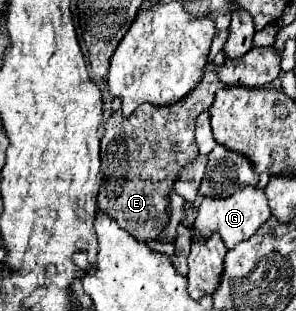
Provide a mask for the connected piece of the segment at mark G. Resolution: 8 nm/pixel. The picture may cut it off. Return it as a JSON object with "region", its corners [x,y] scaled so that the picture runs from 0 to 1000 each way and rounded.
{"region":[[[828,598],[828,611],[801,611],[801,624],[753,637],[753,643],[720,643],[720,637],[686,637],[666,701],[659,701],[659,759],[672,765],[706,765],[713,752],[740,752],[760,778],[760,791],[780,804],[794,785],[848,765],[882,720],[916,695],[902,643],[895,643],[895,617],[855,598]]]}

